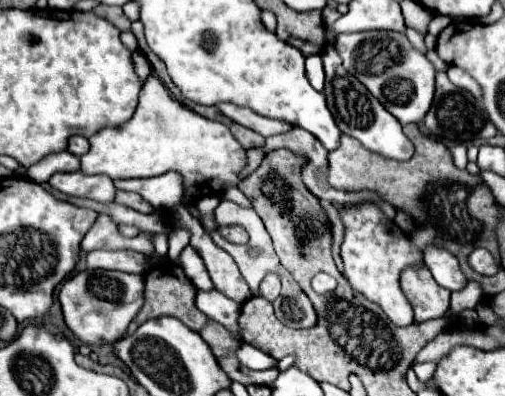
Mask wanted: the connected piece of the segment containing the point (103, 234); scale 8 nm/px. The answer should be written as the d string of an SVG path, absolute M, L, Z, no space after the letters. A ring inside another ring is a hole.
M98 215L96 223L92 229L86 233L82 241L82 251L94 251L94 249L131 249L140 253L146 253L150 257L158 257L158 261L163 261L163 257L156 253L153 244L150 243L148 235L140 237L124 237L118 231L118 225L110 221L106 215Z

